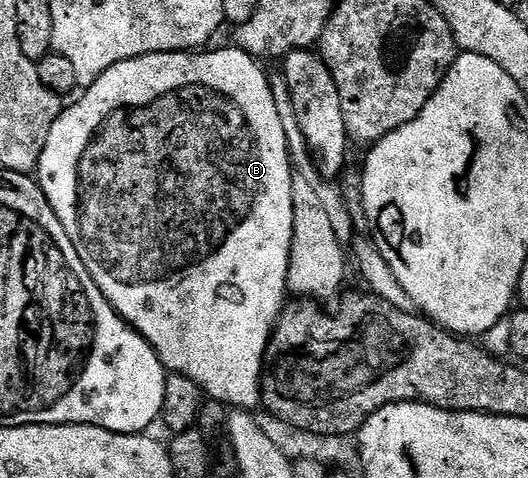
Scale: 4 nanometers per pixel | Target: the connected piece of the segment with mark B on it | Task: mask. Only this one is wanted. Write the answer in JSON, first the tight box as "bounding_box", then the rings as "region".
{"bounding_box":[35,48,295,411],"region":[[[230,48],[230,50],[208,50],[206,49],[204,52],[148,54],[147,56],[139,56],[131,60],[123,60],[119,64],[107,68],[107,72],[103,72],[103,76],[99,76],[99,80],[95,80],[95,84],[91,84],[82,93],[85,95],[74,106],[66,105],[62,109],[60,116],[55,120],[55,124],[51,124],[51,136],[47,136],[47,144],[43,148],[43,156],[39,160],[35,171],[35,181],[40,186],[41,191],[47,196],[55,216],[59,216],[59,220],[71,240],[71,244],[75,244],[75,252],[79,256],[79,260],[83,260],[91,280],[95,280],[95,284],[103,292],[105,299],[117,310],[117,315],[124,322],[128,322],[134,330],[138,330],[153,345],[153,349],[156,350],[159,360],[166,371],[182,374],[191,380],[195,380],[195,384],[200,386],[202,391],[212,401],[223,402],[233,408],[252,411],[254,409],[253,405],[258,405],[261,402],[261,372],[265,365],[265,350],[269,346],[269,337],[273,335],[277,317],[287,305],[285,294],[287,295],[287,287],[289,285],[289,253],[291,252],[291,236],[293,235],[291,184],[295,177],[295,171],[289,160],[289,145],[287,144],[287,136],[283,132],[283,120],[279,120],[279,108],[275,108],[275,96],[273,95],[271,78],[268,73],[265,75],[261,71],[262,63],[258,59],[251,57],[247,52],[236,48]]]}

